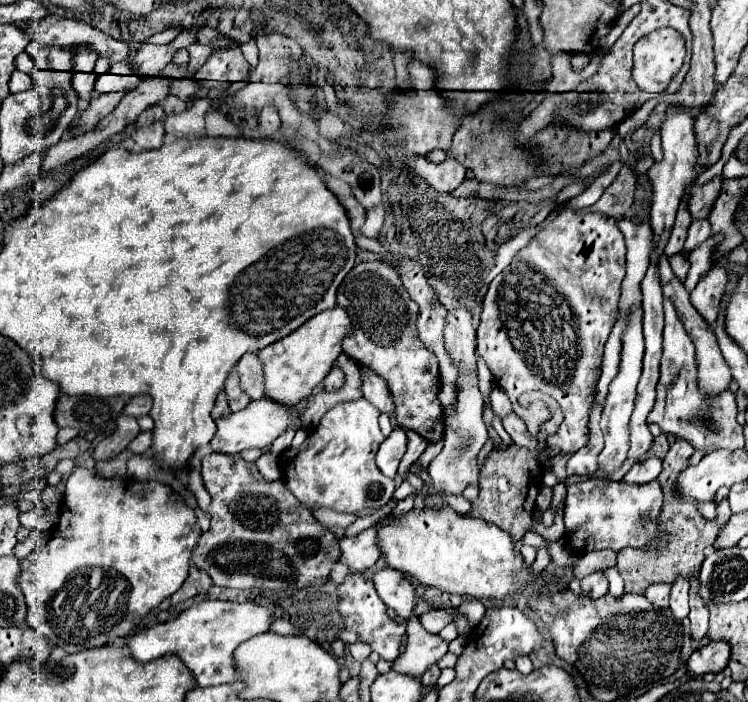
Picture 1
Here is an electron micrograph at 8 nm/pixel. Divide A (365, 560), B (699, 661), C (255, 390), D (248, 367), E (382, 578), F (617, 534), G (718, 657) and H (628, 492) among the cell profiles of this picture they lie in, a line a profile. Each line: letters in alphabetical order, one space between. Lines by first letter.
A
B G
C D
E
F H

